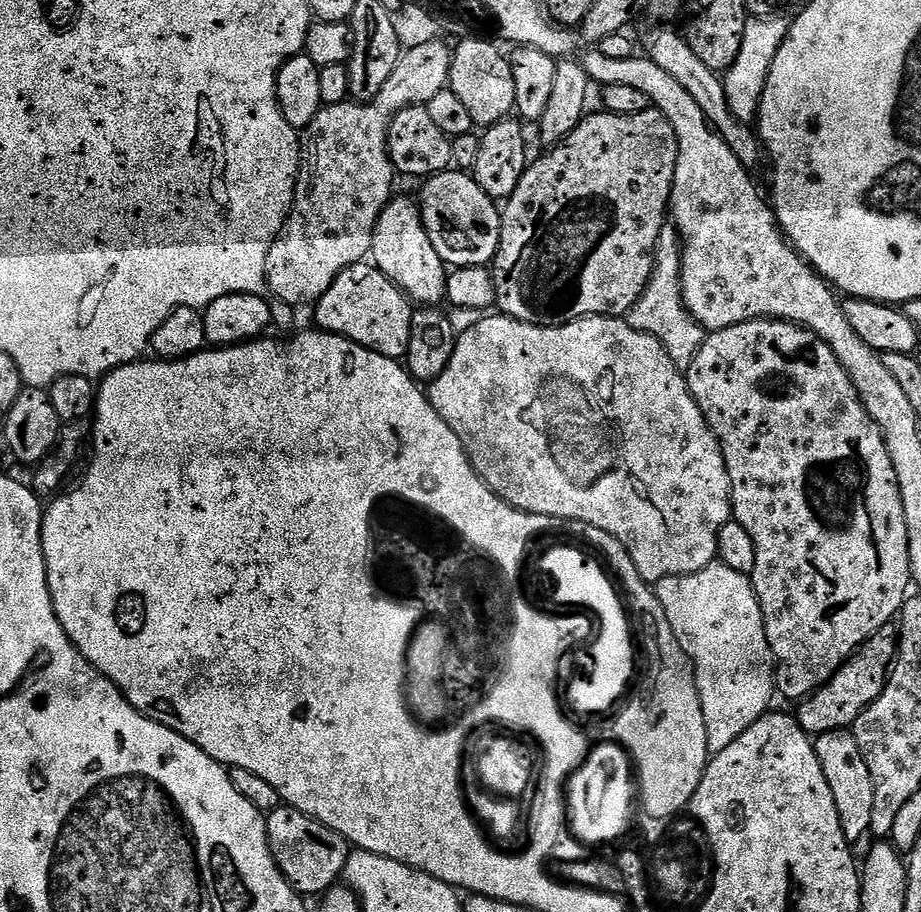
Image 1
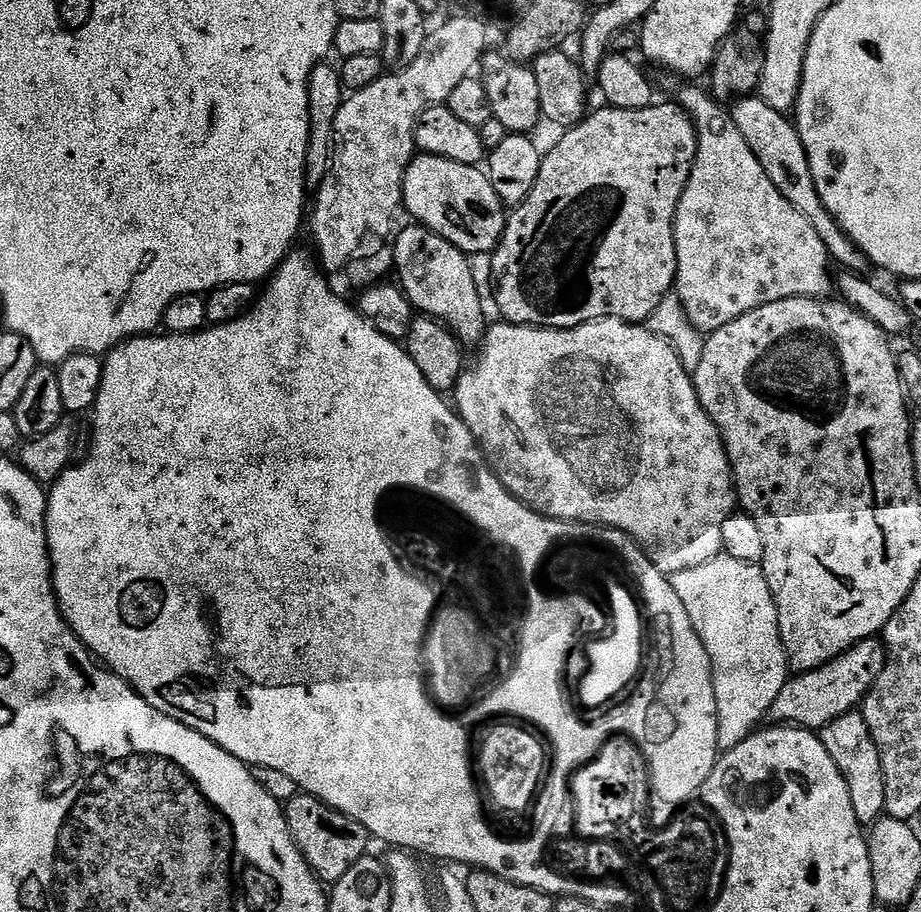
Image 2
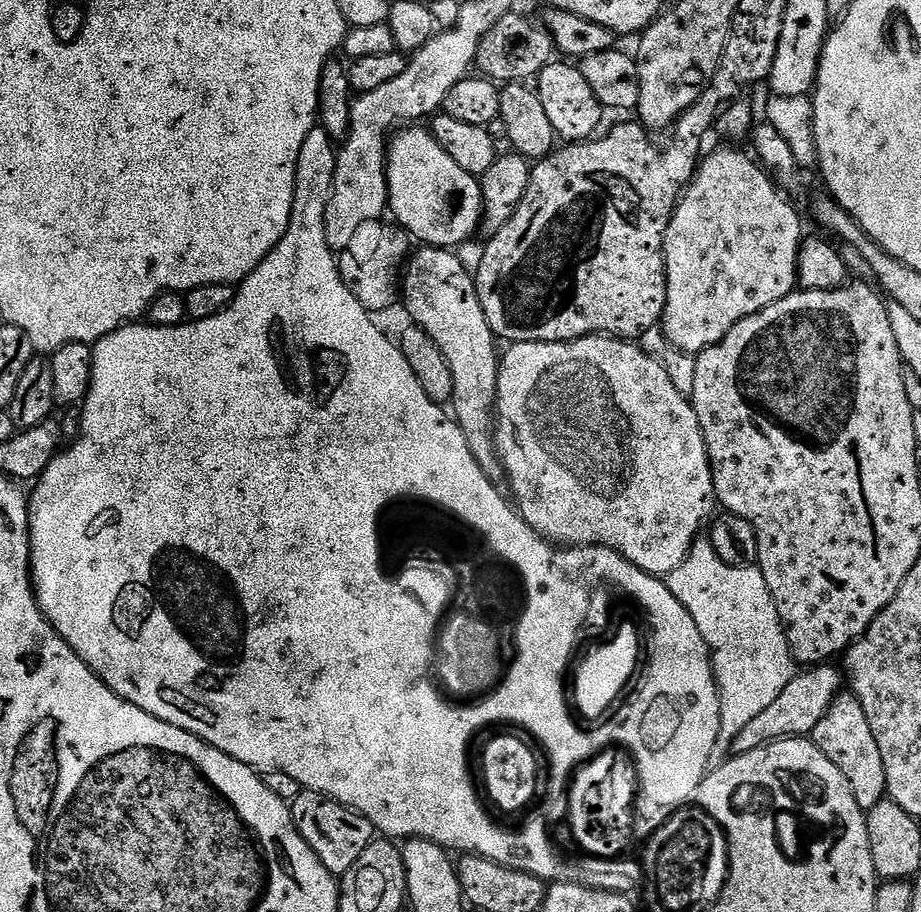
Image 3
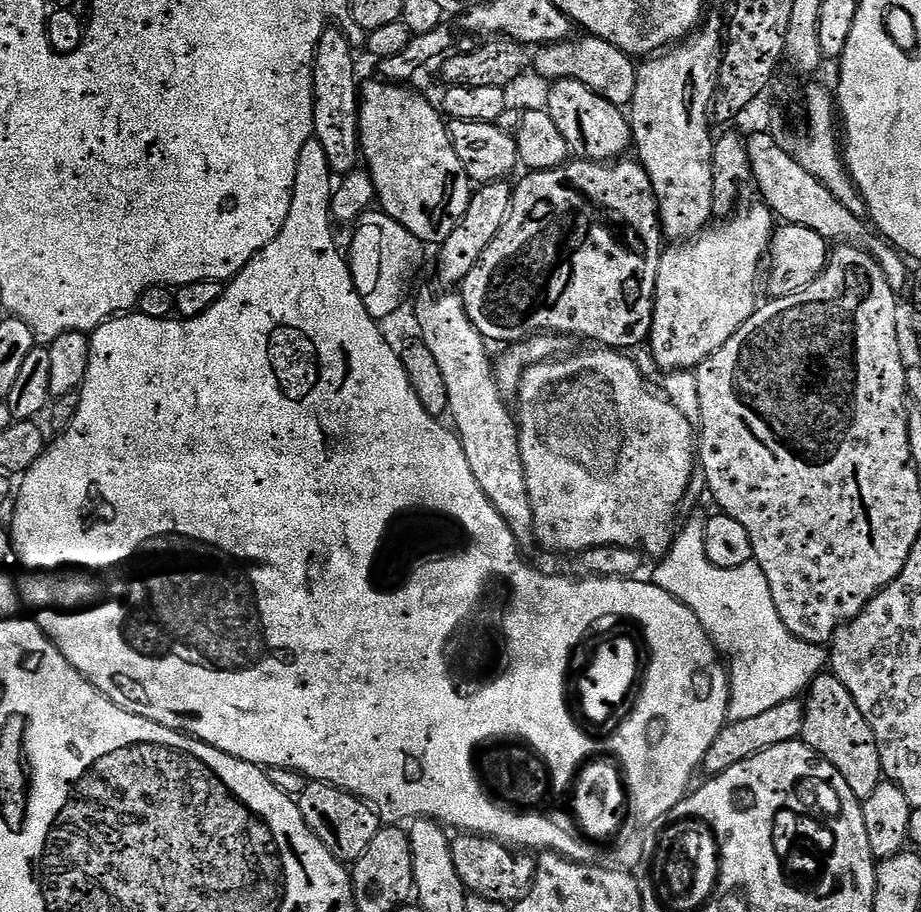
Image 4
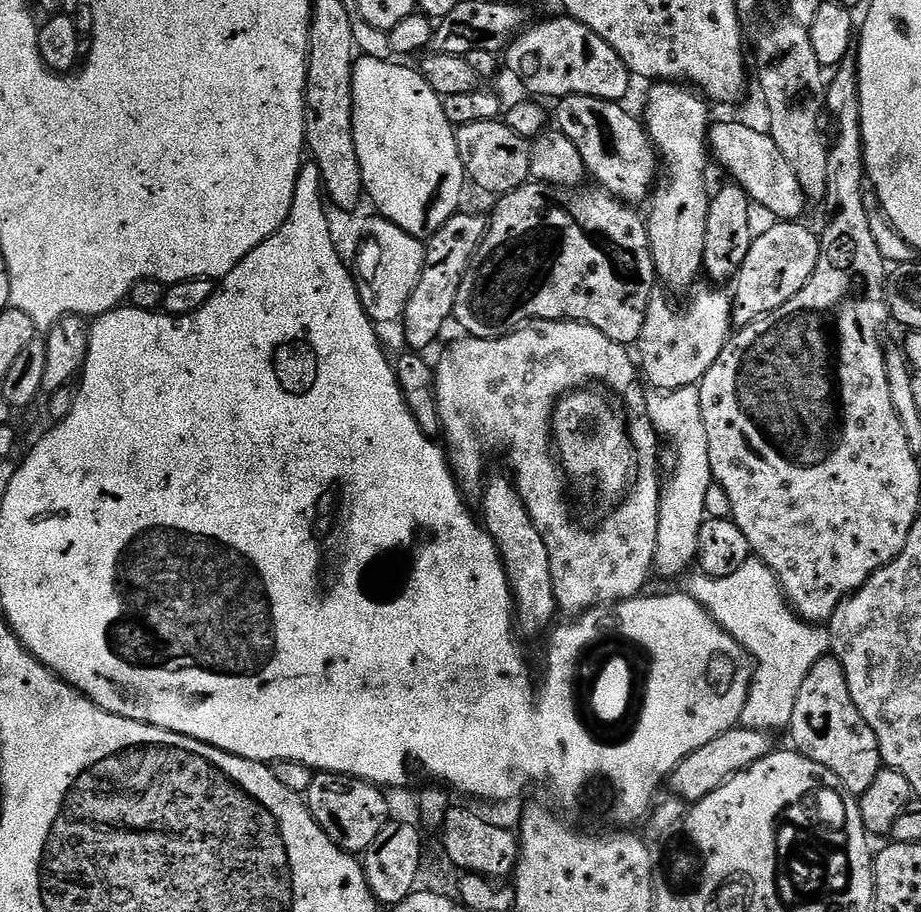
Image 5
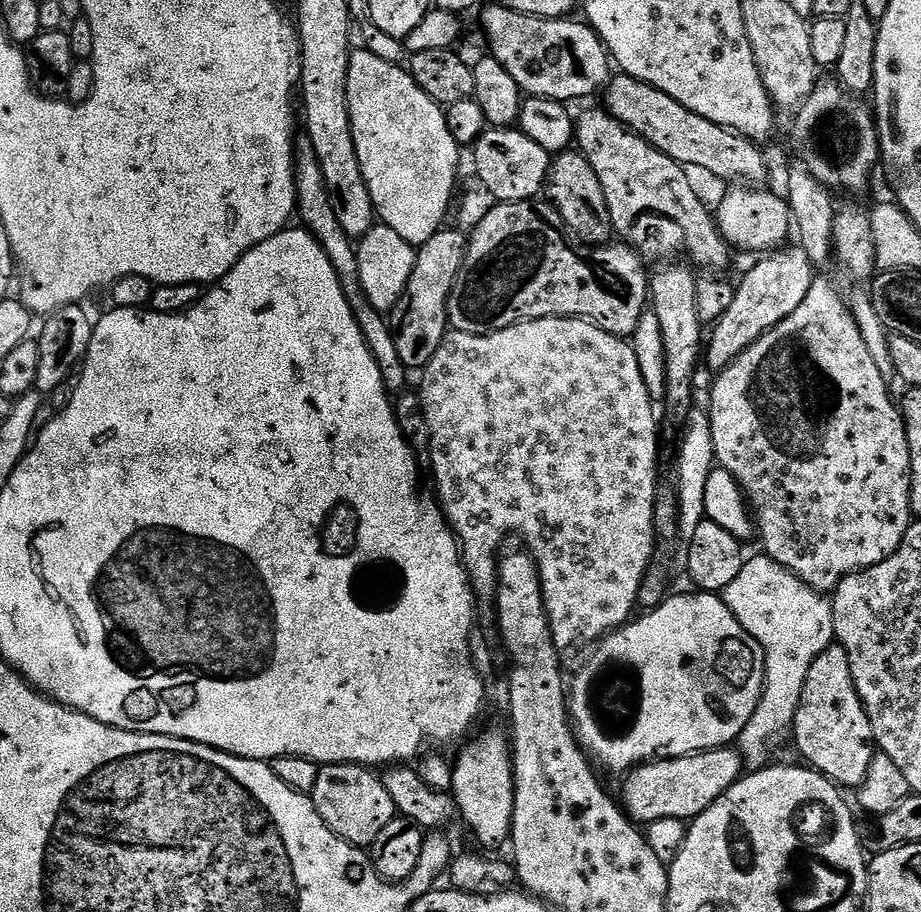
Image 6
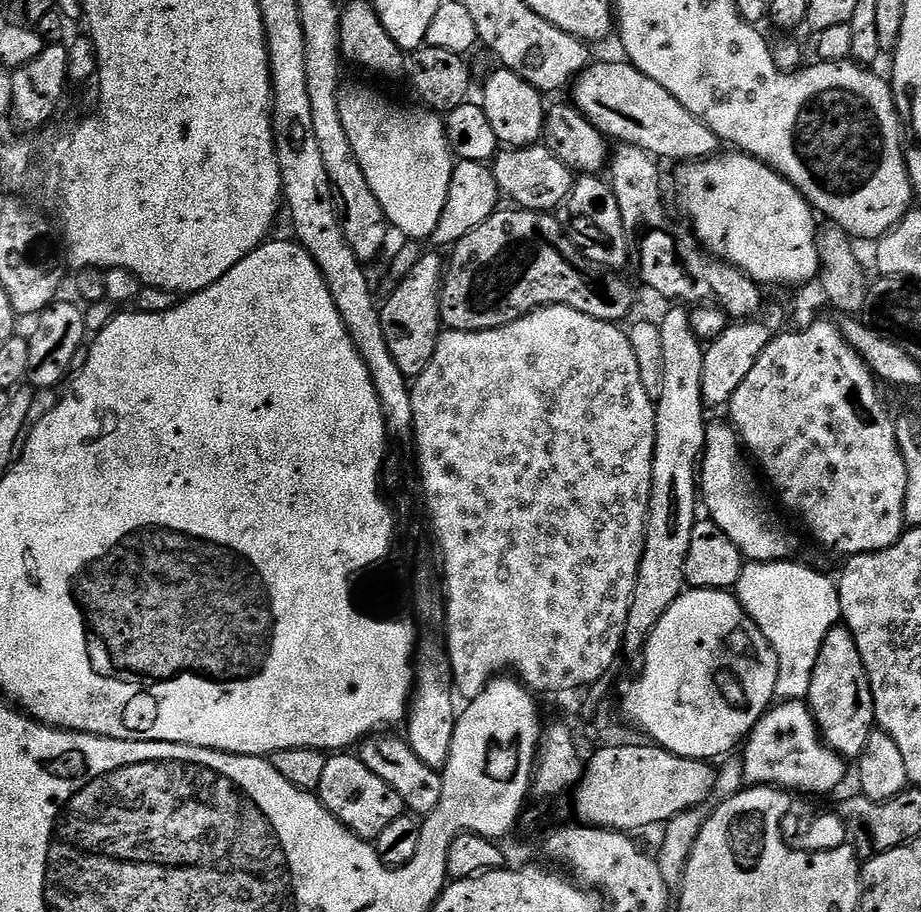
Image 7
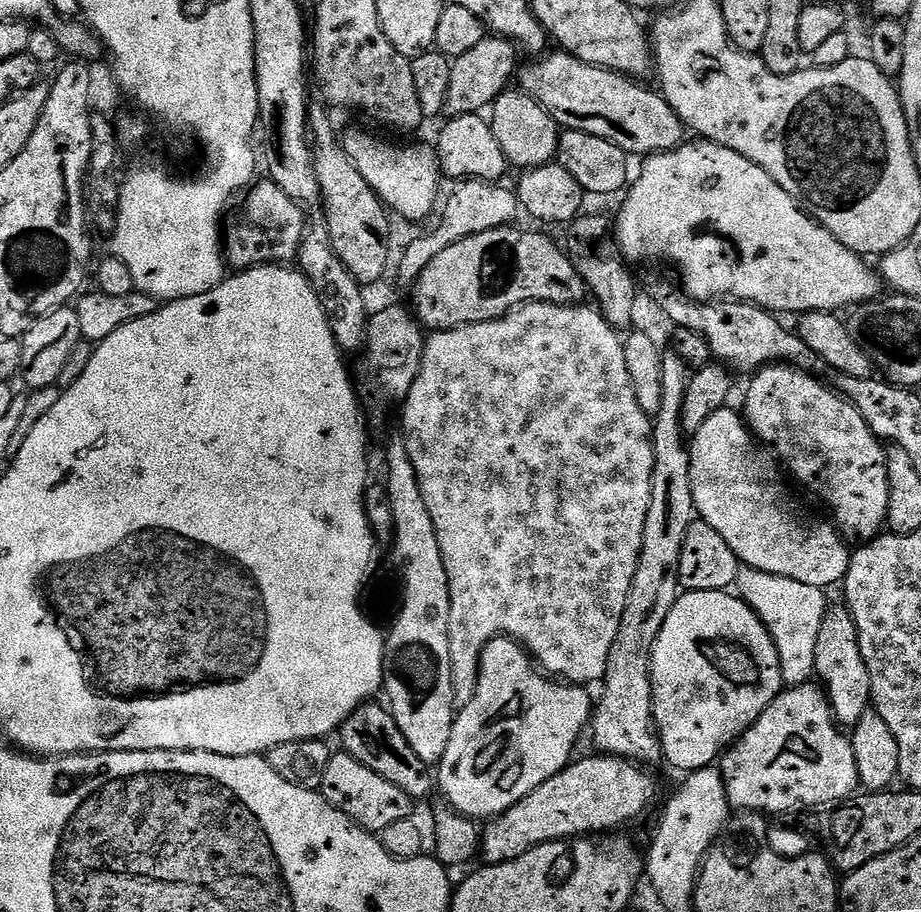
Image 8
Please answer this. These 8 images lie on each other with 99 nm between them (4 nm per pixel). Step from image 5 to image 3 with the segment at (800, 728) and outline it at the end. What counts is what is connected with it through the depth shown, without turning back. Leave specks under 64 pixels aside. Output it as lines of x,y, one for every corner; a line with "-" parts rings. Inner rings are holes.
841,694
826,710
826,718
818,722
812,731
811,741
842,770
842,774
850,782
854,798
858,806
867,814
880,800
885,799
886,766
882,766
882,750
878,750
878,742
874,739
874,730
870,730
870,722
866,722
866,710
862,710
862,702
857,696

